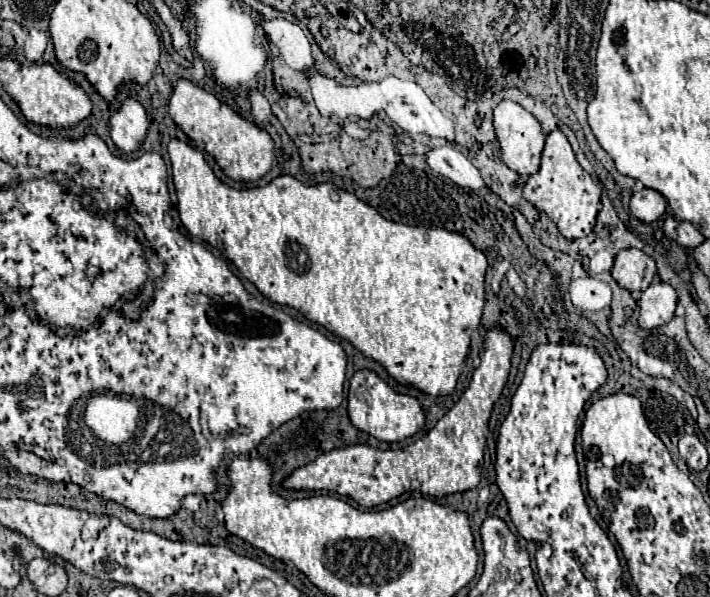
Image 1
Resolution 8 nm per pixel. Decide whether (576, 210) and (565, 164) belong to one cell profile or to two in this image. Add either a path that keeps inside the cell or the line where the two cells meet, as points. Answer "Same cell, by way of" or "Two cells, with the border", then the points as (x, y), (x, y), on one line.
Same cell, by way of (578, 187)

